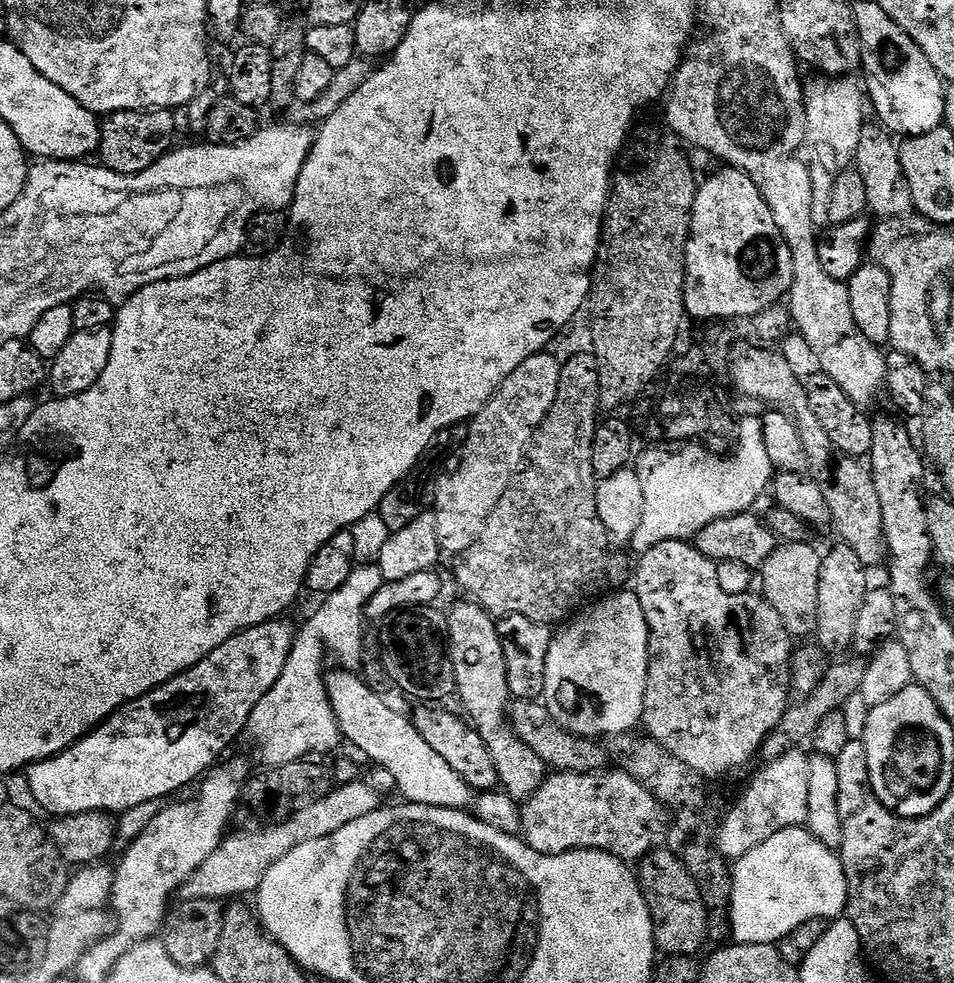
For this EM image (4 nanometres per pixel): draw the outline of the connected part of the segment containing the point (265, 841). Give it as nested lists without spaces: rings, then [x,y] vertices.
[[[363,778],[351,780],[349,784],[333,787],[326,798],[318,798],[314,806],[306,806],[306,810],[298,810],[288,820],[280,824],[260,826],[257,832],[240,832],[229,835],[219,850],[210,854],[206,862],[179,889],[181,901],[186,900],[218,900],[244,898],[244,895],[255,893],[260,887],[262,878],[278,862],[278,858],[286,858],[294,846],[302,846],[302,842],[314,842],[314,838],[326,838],[330,834],[338,834],[342,826],[350,826],[350,822],[358,822],[358,818],[366,818],[366,814],[374,814],[382,806],[380,792]]]

